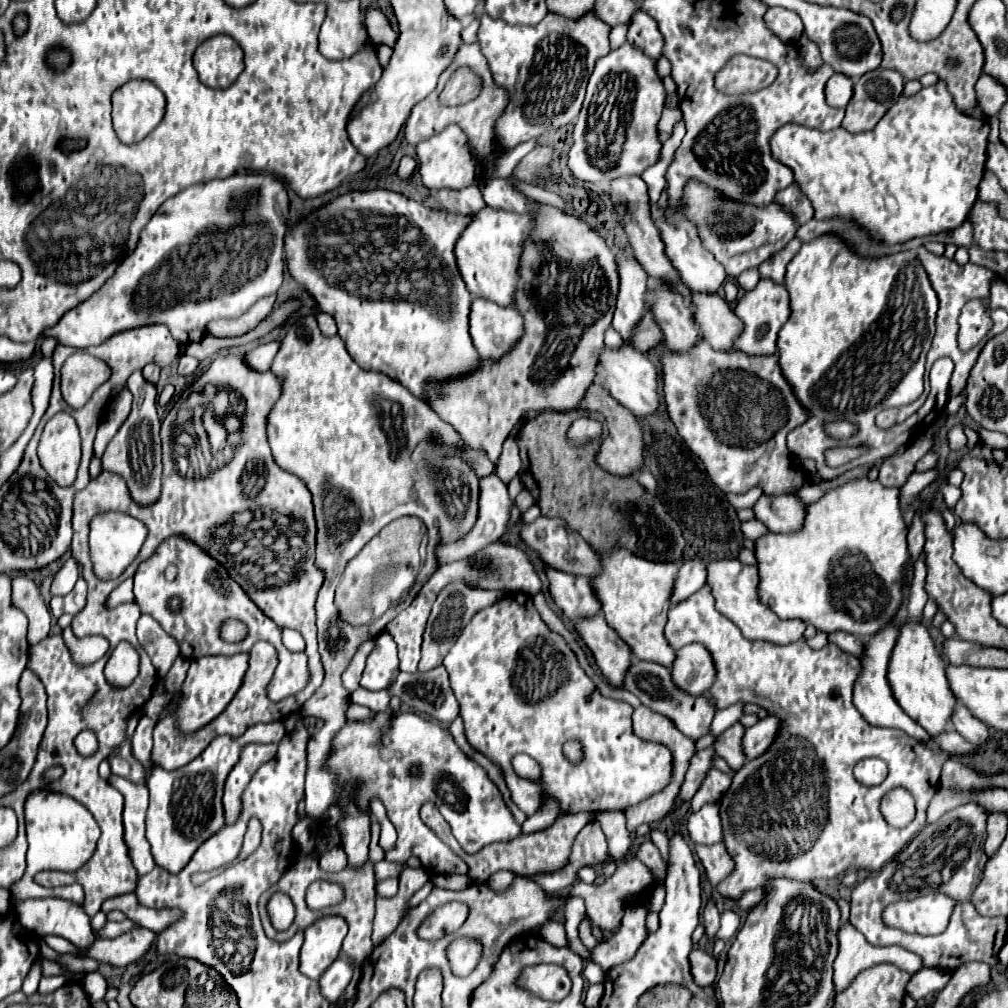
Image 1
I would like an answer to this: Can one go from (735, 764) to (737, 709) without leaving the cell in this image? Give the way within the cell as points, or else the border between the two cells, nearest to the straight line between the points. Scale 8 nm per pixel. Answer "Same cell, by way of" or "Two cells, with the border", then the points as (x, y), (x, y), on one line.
Two cells, with the border (715, 738), (739, 722)

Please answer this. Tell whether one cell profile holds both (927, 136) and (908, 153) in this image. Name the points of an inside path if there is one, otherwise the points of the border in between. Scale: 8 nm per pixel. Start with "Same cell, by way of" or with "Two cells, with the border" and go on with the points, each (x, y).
Same cell, by way of (916, 145)

